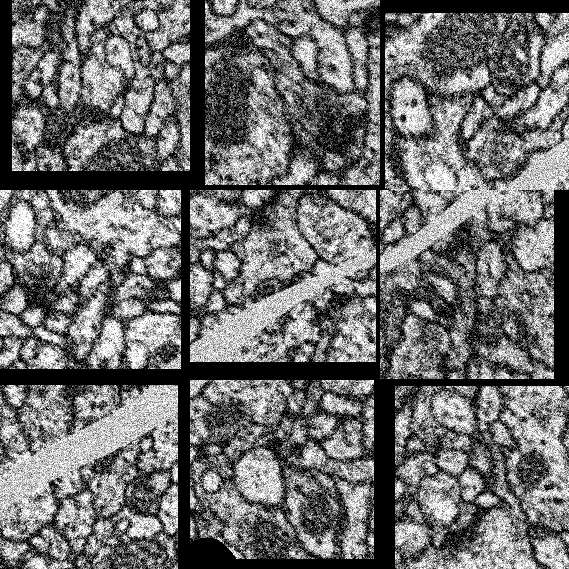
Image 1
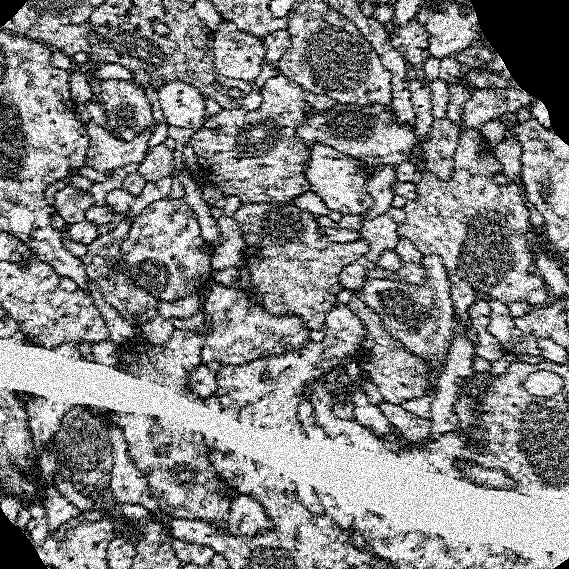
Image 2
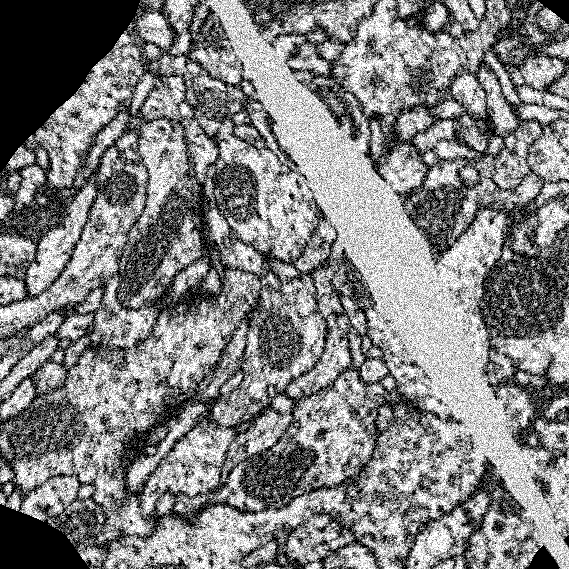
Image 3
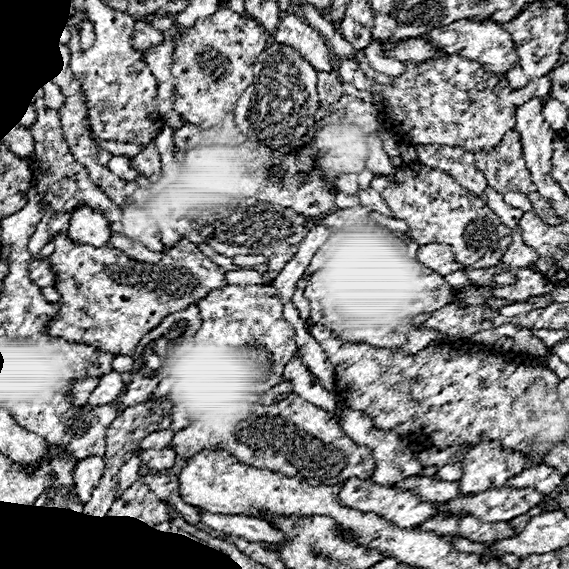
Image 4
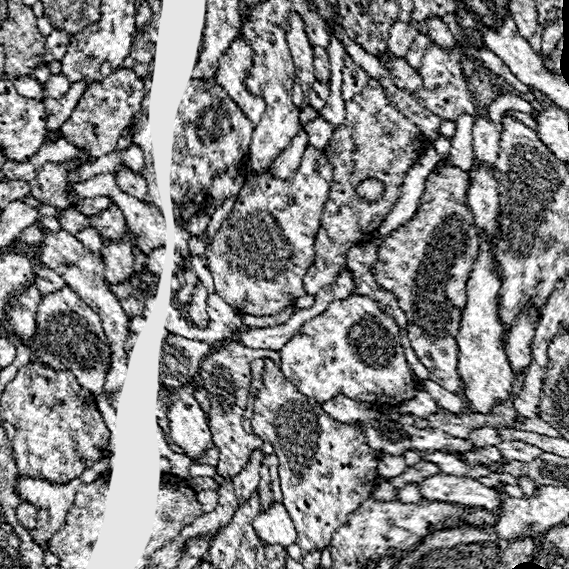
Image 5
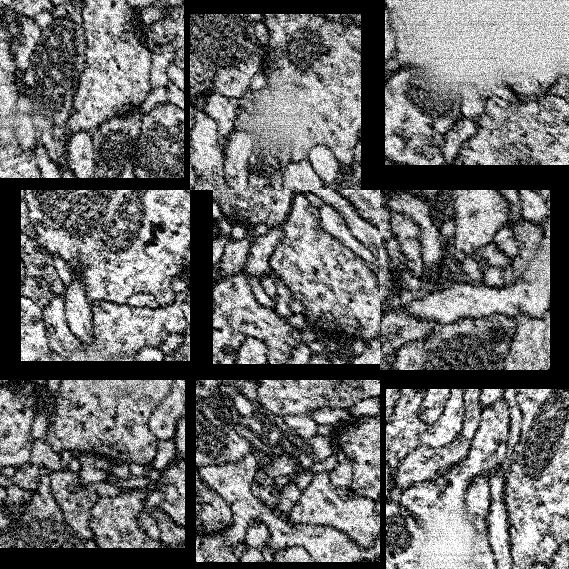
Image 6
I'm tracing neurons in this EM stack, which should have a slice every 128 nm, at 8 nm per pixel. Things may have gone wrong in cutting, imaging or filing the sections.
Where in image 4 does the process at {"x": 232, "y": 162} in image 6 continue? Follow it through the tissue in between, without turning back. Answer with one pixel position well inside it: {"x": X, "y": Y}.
{"x": 138, "y": 227}

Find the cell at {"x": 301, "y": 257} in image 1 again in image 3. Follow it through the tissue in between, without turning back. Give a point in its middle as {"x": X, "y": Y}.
{"x": 334, "y": 357}

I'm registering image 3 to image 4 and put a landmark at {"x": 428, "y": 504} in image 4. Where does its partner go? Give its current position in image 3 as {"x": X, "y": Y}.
{"x": 50, "y": 331}

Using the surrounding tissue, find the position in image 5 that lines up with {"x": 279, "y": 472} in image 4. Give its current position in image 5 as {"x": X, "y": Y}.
{"x": 470, "y": 270}

